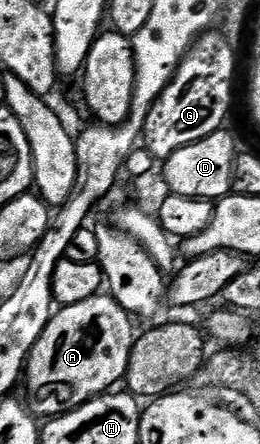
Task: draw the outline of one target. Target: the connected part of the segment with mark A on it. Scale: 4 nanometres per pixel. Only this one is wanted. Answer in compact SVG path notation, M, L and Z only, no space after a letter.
M109 295L61 306L36 339L24 370L28 408L35 418L63 417L94 397L111 392L129 370L135 322Z

